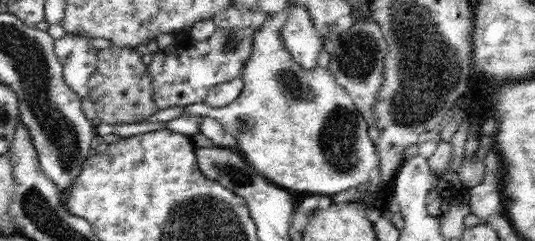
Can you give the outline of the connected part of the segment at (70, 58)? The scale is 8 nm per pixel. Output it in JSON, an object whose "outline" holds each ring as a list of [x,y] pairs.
{"outline":[[[65,33],[53,40],[53,48],[63,65],[64,82],[80,97],[88,97],[88,80],[95,70],[95,48],[90,39]]]}

